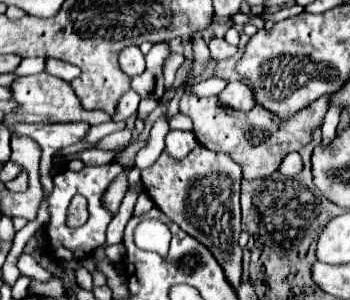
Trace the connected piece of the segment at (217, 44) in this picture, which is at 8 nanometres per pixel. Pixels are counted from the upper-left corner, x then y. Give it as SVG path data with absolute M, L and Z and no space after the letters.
M213 37L213 39L209 41L209 51L211 51L211 59L213 59L213 61L221 61L221 59L233 57L233 55L237 53L237 47L229 45L225 39Z

